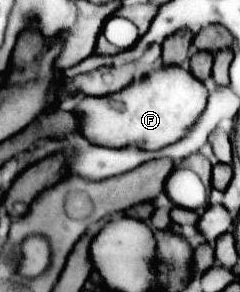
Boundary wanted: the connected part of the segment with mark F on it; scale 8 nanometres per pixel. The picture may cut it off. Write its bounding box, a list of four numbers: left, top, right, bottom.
[72,64,206,150]

